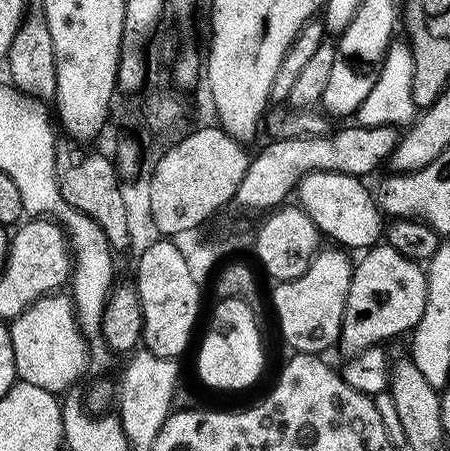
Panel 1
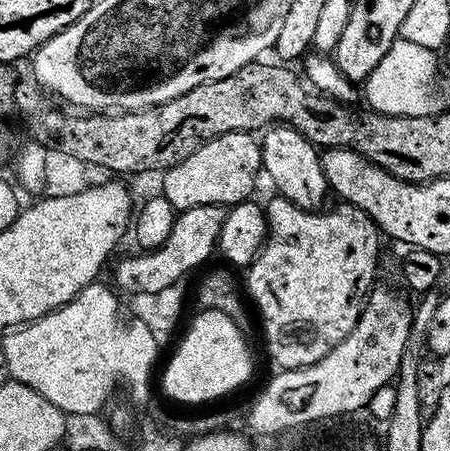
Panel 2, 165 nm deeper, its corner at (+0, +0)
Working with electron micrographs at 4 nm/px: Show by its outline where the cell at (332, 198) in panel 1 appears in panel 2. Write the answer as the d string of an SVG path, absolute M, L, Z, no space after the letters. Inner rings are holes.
M287 126L269 127L260 140L260 163L263 175L272 179L275 191L279 195L300 208L319 209L323 205L320 203L330 196L326 174L320 165L320 157L321 153L316 145L311 144L302 134L298 134L298 130Z

